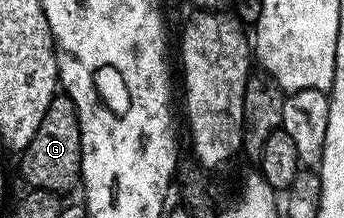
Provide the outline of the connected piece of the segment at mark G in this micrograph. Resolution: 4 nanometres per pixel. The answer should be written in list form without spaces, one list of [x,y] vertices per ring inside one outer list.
[[[55,95],[52,103],[48,103],[48,111],[44,111],[44,119],[40,119],[36,135],[32,135],[32,143],[21,150],[20,157],[22,177],[30,184],[31,190],[43,189],[65,195],[79,188],[82,180],[82,136],[78,112],[70,97]]]

